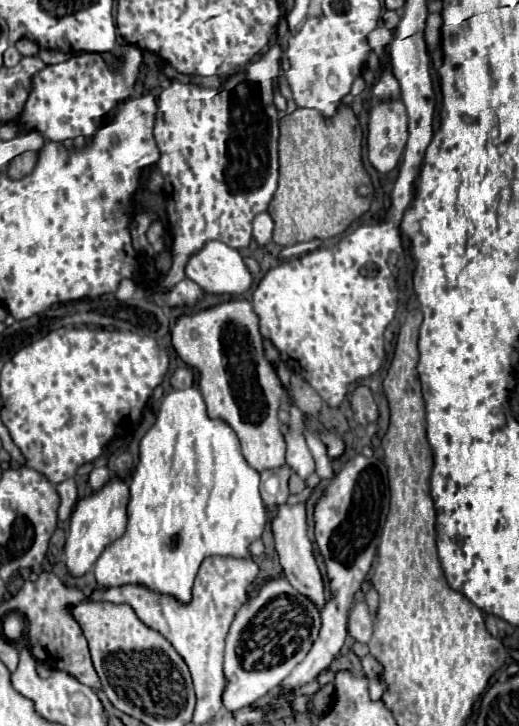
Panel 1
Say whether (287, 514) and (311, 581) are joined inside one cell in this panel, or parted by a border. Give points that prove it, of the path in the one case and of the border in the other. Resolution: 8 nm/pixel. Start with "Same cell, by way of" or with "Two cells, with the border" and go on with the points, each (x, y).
Same cell, by way of (304, 561)

